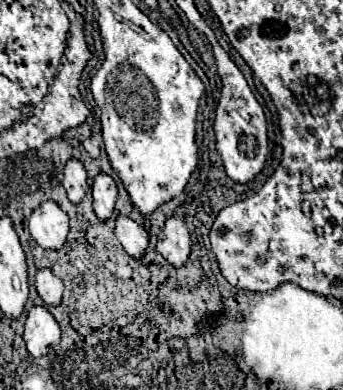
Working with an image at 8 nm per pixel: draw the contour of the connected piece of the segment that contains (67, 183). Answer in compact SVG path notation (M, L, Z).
M71 158L67 164L65 164L65 172L63 172L63 186L67 190L67 198L77 204L83 200L85 192L89 190L89 184L87 184L87 172L85 172L85 166L81 160L77 158Z

